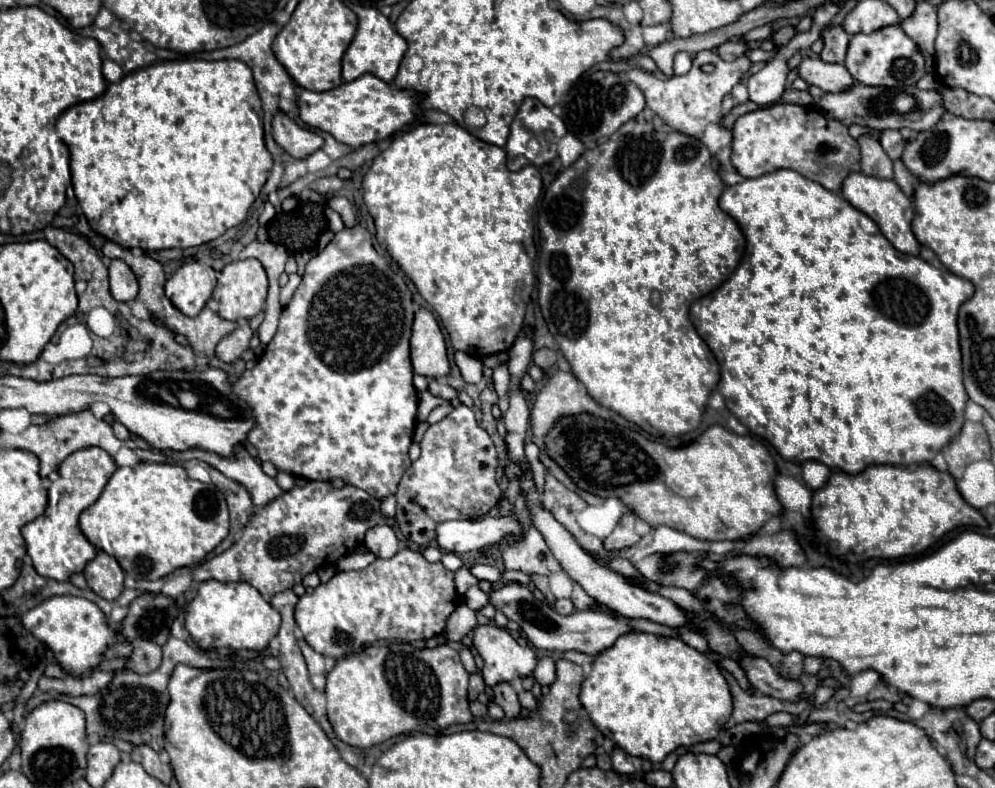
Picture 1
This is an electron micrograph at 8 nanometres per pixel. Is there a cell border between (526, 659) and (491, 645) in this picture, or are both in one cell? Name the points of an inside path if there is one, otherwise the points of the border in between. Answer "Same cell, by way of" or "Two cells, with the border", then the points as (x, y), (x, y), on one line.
Same cell, by way of (524, 660)

